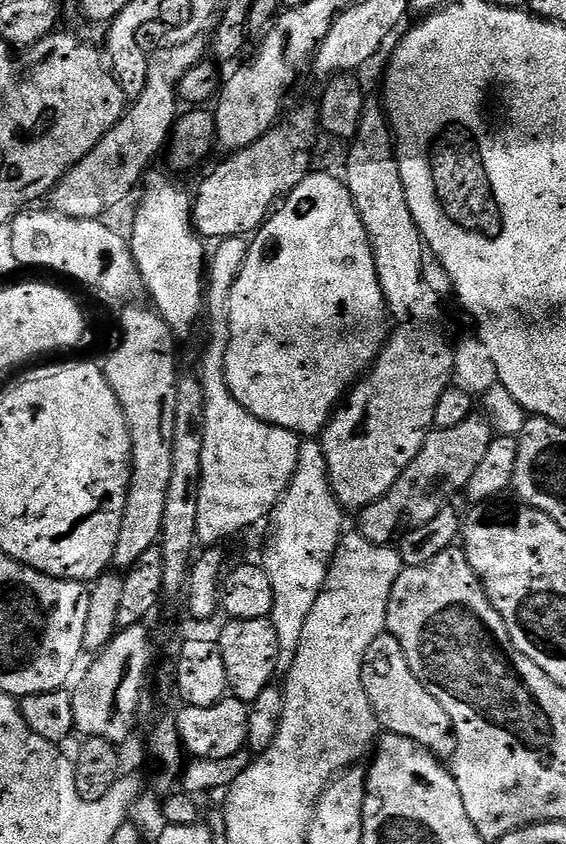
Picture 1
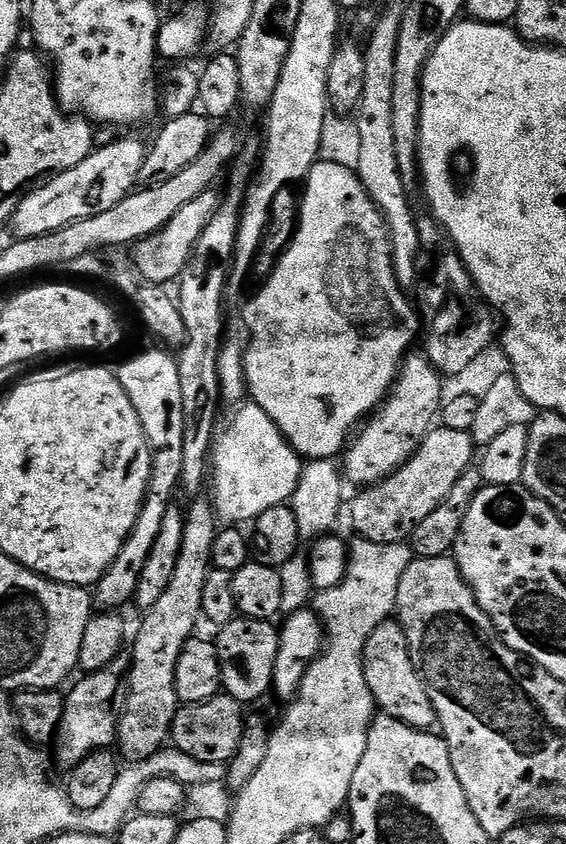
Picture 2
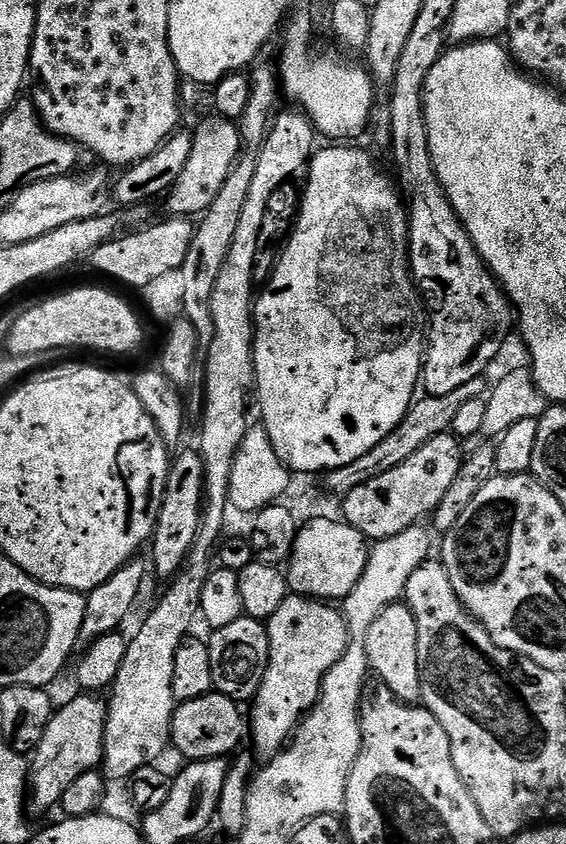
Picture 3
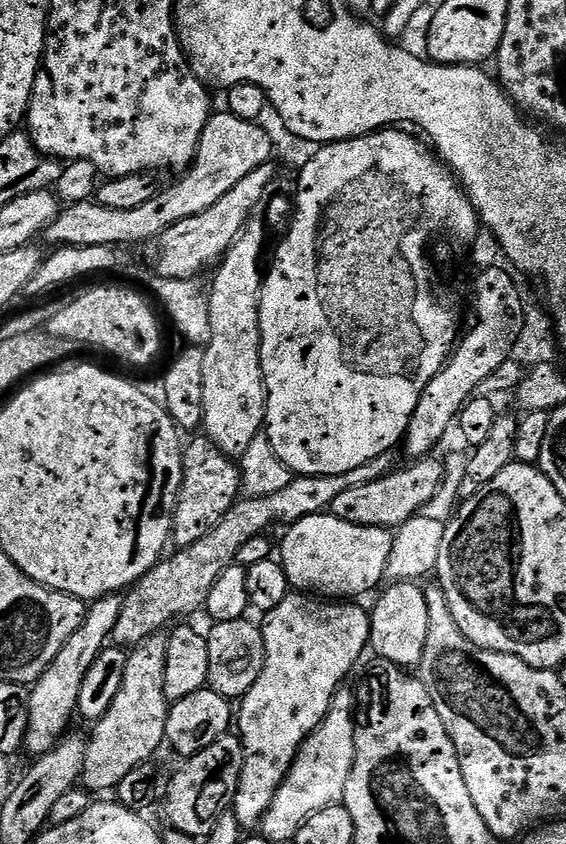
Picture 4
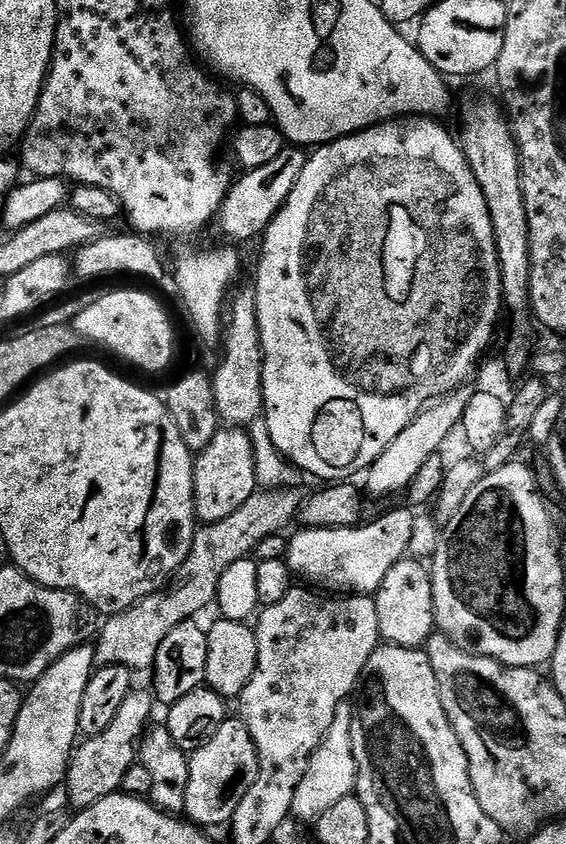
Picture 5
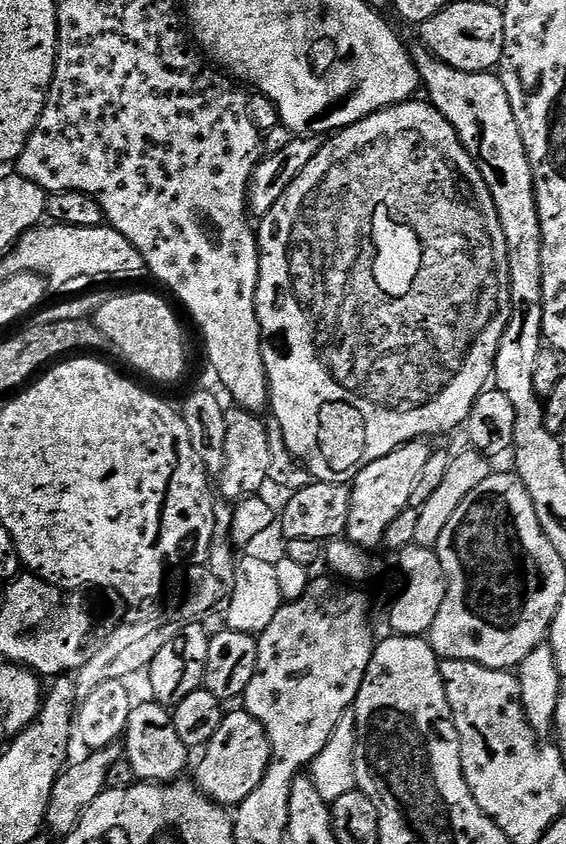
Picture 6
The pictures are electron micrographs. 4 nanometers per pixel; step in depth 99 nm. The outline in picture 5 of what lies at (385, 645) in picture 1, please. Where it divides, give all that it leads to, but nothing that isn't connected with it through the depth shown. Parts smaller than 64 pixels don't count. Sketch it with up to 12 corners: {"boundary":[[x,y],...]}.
{"boundary":[[391,566],[374,593],[380,639],[418,649],[436,628],[432,574]]}

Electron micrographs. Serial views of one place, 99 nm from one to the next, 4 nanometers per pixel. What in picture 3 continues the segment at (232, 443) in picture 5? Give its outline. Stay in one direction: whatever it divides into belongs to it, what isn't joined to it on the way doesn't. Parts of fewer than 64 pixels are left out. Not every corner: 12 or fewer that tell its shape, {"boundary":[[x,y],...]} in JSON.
{"boundary":[[199,451],[171,461],[150,568],[175,577],[200,529]]}

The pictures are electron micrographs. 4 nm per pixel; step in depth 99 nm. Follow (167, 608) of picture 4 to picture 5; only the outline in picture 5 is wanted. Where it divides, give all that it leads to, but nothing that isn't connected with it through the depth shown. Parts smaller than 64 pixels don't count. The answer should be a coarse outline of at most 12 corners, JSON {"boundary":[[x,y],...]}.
{"boundary":[[298,488],[257,490],[203,525],[167,587],[111,613],[97,665],[151,669],[222,574],[299,517]]}

